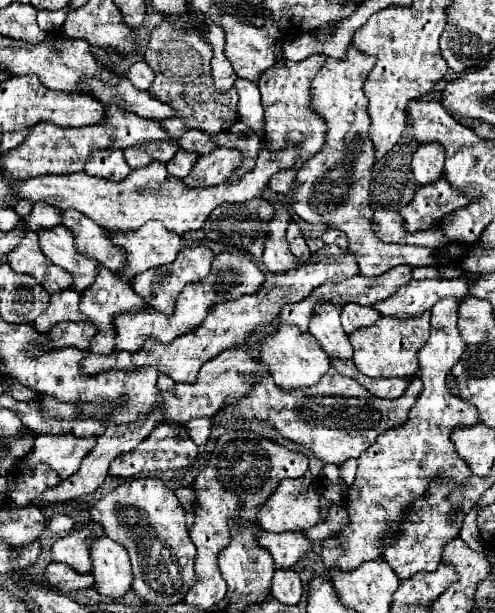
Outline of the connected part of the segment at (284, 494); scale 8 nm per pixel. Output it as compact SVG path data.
M307 478L285 480L257 512L257 522L265 532L307 530L319 522L319 488Z

